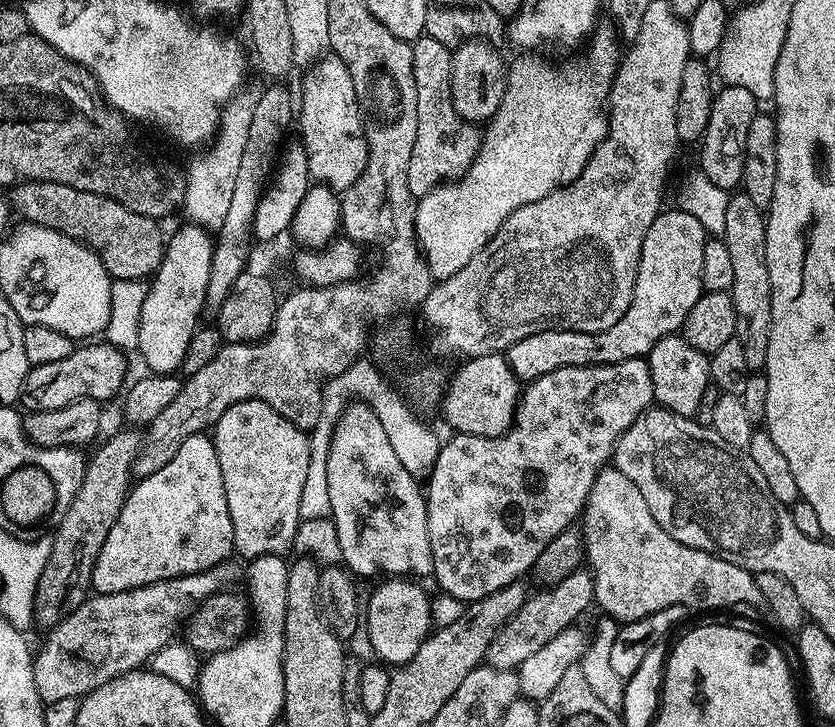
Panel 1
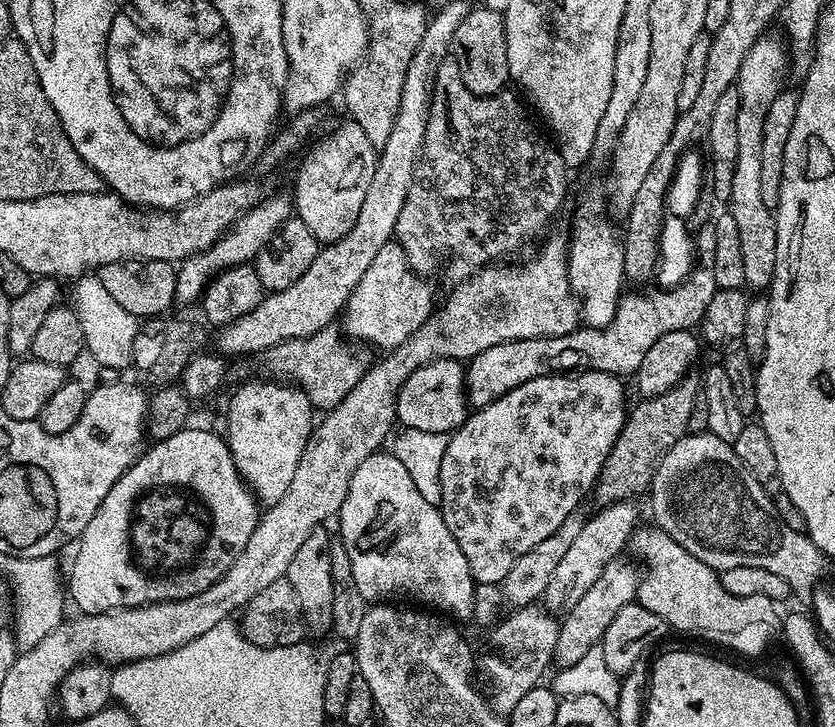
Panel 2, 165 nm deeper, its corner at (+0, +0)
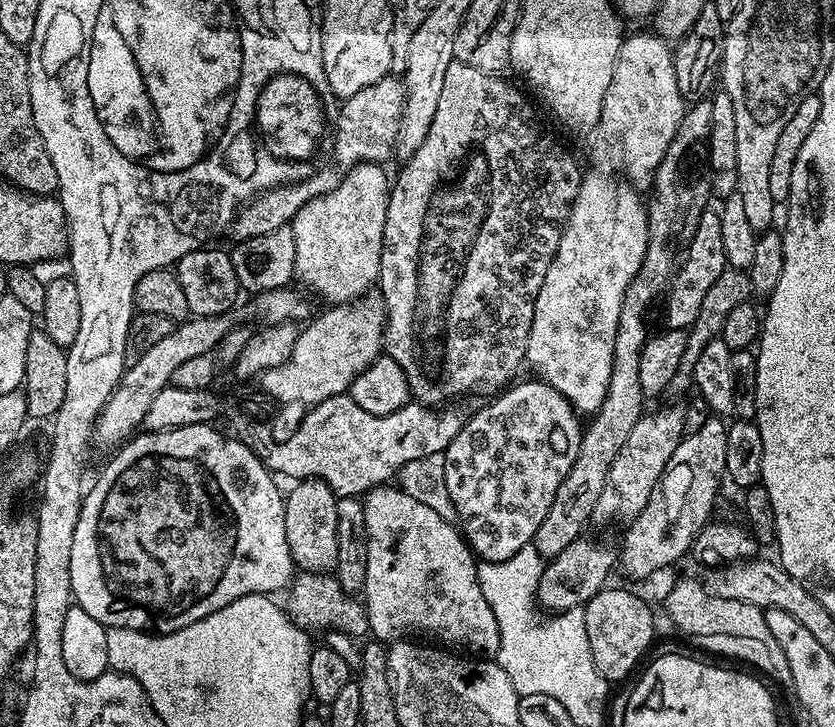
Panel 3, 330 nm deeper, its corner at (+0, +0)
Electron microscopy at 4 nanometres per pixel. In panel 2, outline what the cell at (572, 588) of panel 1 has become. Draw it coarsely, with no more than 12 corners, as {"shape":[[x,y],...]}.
{"shape":[[603,505],[558,562],[543,607],[566,614],[629,545],[640,512]]}

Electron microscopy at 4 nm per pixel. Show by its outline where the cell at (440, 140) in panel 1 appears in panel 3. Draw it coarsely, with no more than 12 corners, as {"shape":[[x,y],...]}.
{"shape":[[446,66],[388,193],[382,348],[500,390],[580,189],[500,74]]}

